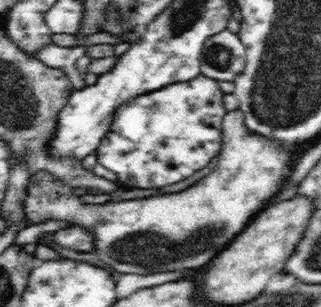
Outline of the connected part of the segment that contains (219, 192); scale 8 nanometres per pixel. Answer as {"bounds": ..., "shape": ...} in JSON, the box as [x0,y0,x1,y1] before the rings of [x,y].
{"bounds":[24,109,305,278],"shape":[[[240,109],[227,111],[218,162],[184,190],[116,204],[82,204],[66,182],[51,172],[36,170],[26,188],[24,213],[30,224],[62,218],[72,226],[84,227],[94,237],[94,251],[102,252],[99,258],[121,274],[184,274],[188,270],[187,277],[192,278],[270,204],[280,191],[278,184],[294,169],[305,149],[300,144],[281,148],[276,141],[249,132],[245,119]]]}

